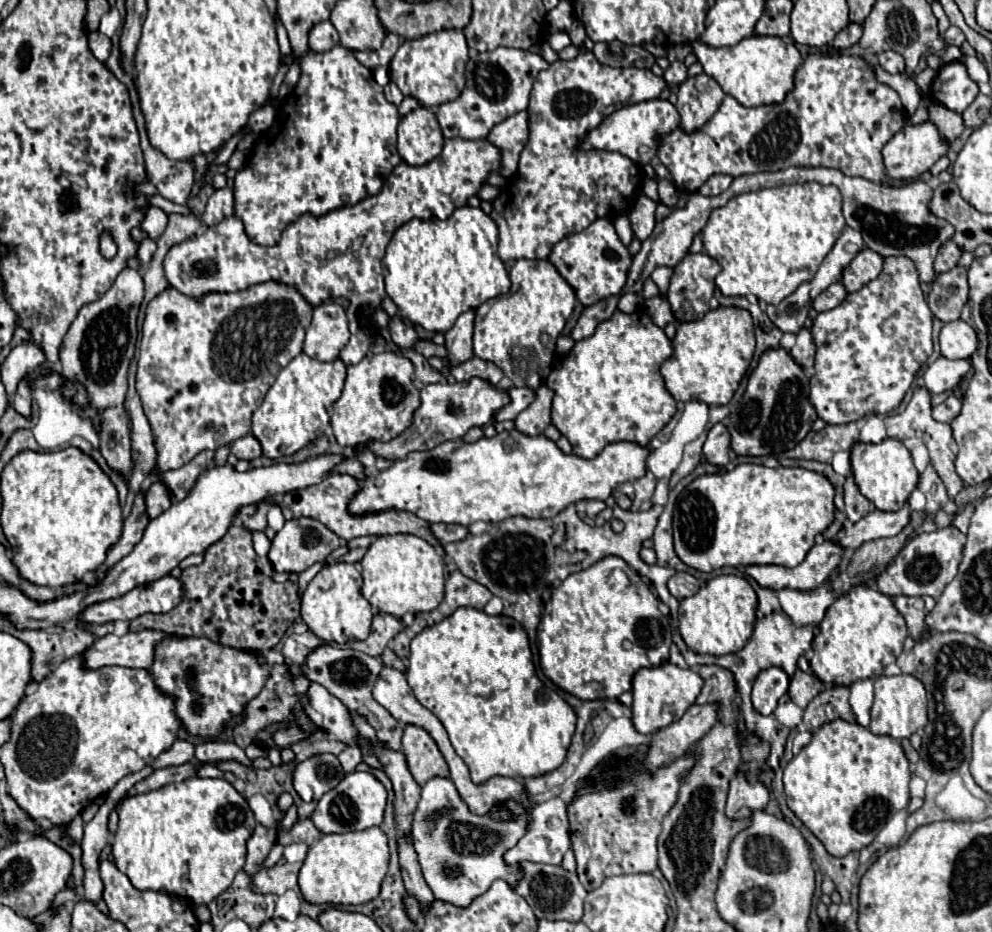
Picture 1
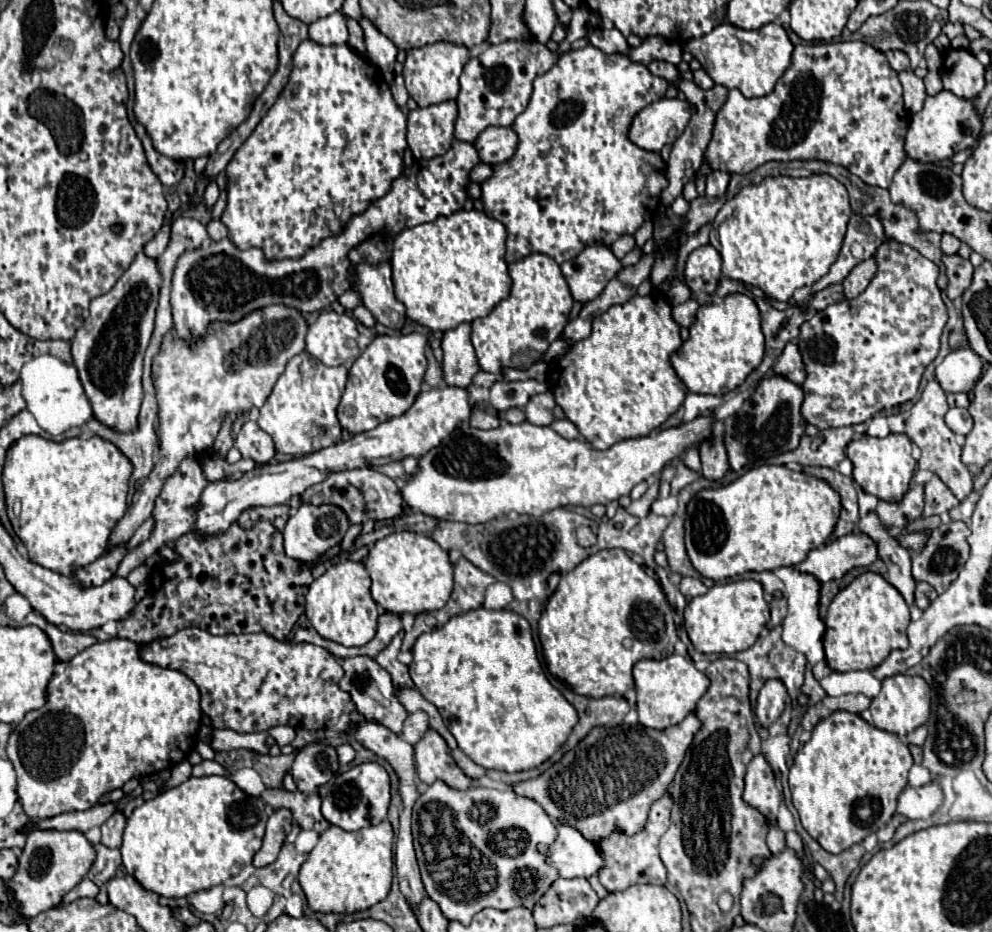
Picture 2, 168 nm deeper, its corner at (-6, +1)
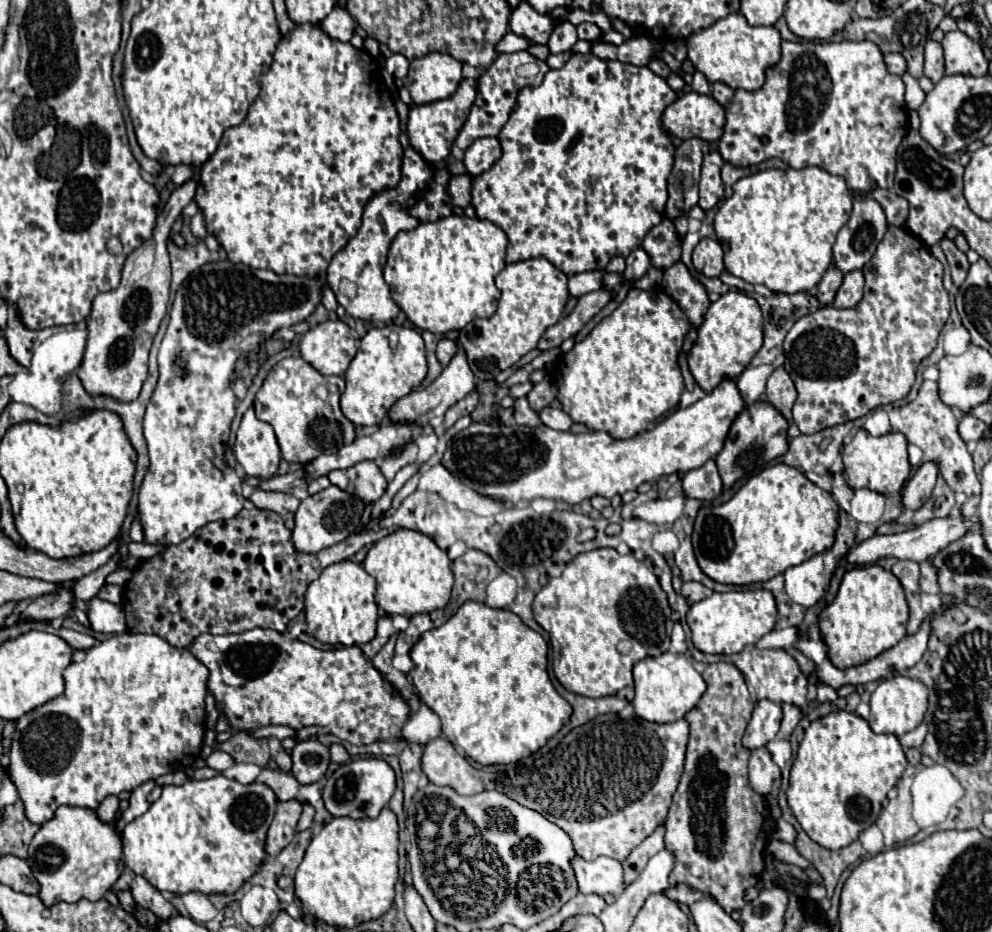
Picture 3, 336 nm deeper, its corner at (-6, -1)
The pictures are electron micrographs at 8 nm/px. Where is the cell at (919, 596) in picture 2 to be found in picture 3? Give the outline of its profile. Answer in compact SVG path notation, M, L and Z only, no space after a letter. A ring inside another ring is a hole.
M931 557L921 563L921 577L919 577L921 591L931 593L931 595L939 595L941 593L939 591L939 583L937 583L937 573L939 573L939 569L931 563Z

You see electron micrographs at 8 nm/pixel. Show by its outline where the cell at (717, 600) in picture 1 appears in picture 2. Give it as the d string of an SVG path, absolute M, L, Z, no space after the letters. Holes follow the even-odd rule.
M753 579L717 583L705 595L693 597L685 607L685 629L699 653L733 655L749 649L757 641L759 631L767 621L769 605L763 597L763 587Z

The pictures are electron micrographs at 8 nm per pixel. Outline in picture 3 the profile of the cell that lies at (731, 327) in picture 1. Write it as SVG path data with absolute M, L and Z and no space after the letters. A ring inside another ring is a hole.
M727 291L715 303L711 303L703 325L699 327L699 339L689 353L691 375L695 377L695 383L709 393L723 381L723 377L739 377L761 345L763 319L757 301L745 293Z

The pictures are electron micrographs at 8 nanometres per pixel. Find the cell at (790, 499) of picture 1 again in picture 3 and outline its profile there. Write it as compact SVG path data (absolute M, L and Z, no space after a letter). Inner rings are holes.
M779 463L779 465L773 465L773 467L765 468L765 471L753 475L735 495L733 499L729 499L727 503L723 505L717 505L717 507L701 507L699 509L699 515L695 519L695 531L693 531L693 547L695 547L695 557L699 561L699 567L703 569L705 575L709 575L713 581L717 583L725 583L725 585L751 585L751 583L765 583L767 579L773 579L775 575L779 573L785 573L785 569L789 569L791 565L799 565L807 559L811 559L813 555L819 555L823 551L827 551L831 547L831 543L835 541L835 531L837 531L837 513L839 513L839 505L833 501L833 495L819 489L815 483L811 483L799 469L791 467L791 465L785 465L785 463Z

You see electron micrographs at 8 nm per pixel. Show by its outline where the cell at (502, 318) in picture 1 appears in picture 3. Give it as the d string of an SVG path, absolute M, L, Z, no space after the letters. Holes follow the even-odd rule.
M543 257L505 265L495 277L495 285L501 291L495 315L489 319L473 319L459 335L459 345L465 349L471 371L477 379L485 381L495 379L503 369L535 349L543 331L559 321L569 299L567 275Z

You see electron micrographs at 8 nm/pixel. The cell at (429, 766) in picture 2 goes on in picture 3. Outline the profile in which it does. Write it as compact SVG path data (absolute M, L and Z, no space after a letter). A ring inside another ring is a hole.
M607 713L597 715L591 723L585 723L583 727L571 729L557 743L557 747L541 755L541 759L535 759L535 765L525 765L525 769L509 767L509 775L475 769L465 759L465 755L461 755L445 737L437 737L425 745L423 773L429 777L431 783L449 785L459 795L477 795L485 789L501 791L507 797L519 801L521 805L541 813L551 823L559 825L573 839L579 857L591 861L605 855L623 861L627 859L633 847L637 847L643 839L651 835L651 831L655 831L657 825L665 823L671 797L683 775L687 737L689 725L685 719L673 723L651 723L641 717L623 719L621 715Z

